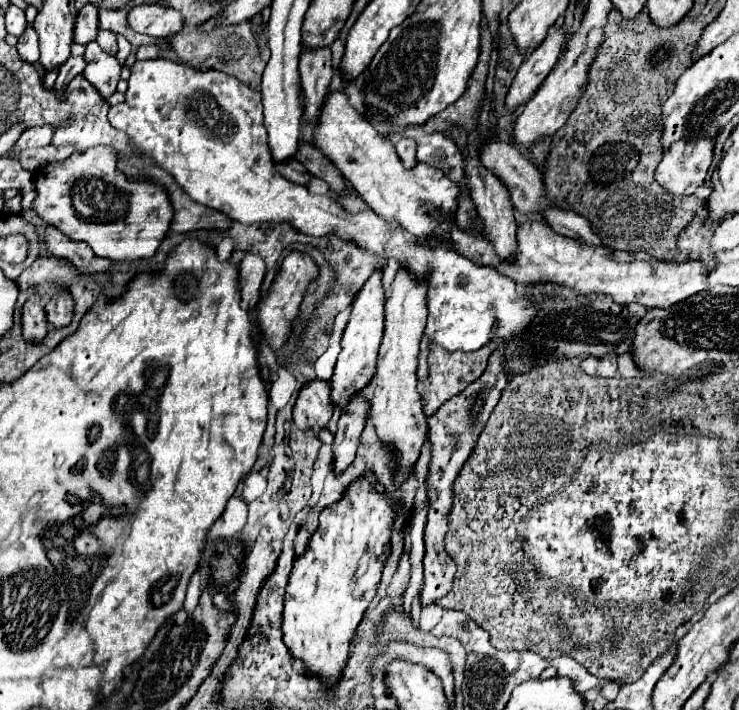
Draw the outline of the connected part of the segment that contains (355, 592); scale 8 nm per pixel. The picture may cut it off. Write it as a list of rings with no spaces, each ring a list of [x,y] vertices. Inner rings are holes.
[[[356,478],[356,482],[348,484],[348,490],[344,490],[344,498],[340,498],[340,502],[334,502],[320,512],[318,530],[310,536],[306,552],[294,558],[284,594],[284,644],[294,658],[304,660],[308,670],[312,674],[318,674],[328,684],[340,678],[340,672],[348,660],[356,626],[360,624],[364,610],[376,596],[384,562],[390,556],[390,536],[396,528],[396,518],[402,508],[400,502],[392,500],[384,492],[378,492],[376,486],[378,478]]]

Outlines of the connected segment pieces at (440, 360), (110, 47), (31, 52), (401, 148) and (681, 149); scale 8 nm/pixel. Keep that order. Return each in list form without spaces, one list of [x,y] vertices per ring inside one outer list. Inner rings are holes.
[[[430,344],[430,356],[428,356],[428,364],[430,364],[430,374],[428,374],[428,388],[424,390],[422,394],[422,400],[426,402],[424,404],[424,412],[430,416],[434,414],[446,400],[450,400],[452,396],[460,394],[470,382],[474,382],[484,370],[486,370],[486,364],[488,364],[488,356],[496,350],[496,344],[488,344],[476,352],[448,352],[436,344]]]
[[[99,29],[96,41],[104,52],[113,56],[117,54],[118,46],[116,37],[110,31]]]
[[[30,24],[26,26],[24,34],[20,36],[16,48],[18,48],[18,54],[20,54],[22,60],[26,60],[26,62],[30,62],[30,64],[38,62],[38,58],[40,58],[40,50],[38,50],[38,34],[34,32],[34,28],[32,28]]]
[[[400,138],[396,142],[396,152],[400,156],[400,160],[404,162],[404,166],[416,166],[416,142],[412,138]]]
[[[680,140],[670,146],[656,168],[658,184],[672,194],[694,194],[704,184],[714,140]]]

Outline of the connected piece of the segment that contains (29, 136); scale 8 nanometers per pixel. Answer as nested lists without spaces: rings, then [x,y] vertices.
[[[38,126],[38,128],[28,128],[24,130],[24,134],[16,140],[16,144],[12,146],[12,150],[26,150],[32,146],[48,146],[52,140],[52,128],[50,126]]]

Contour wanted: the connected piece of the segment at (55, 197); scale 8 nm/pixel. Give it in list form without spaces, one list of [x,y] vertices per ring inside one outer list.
[[[112,146],[88,148],[82,154],[48,164],[34,174],[34,212],[72,240],[88,242],[94,254],[110,260],[138,260],[156,252],[172,220],[172,204],[160,184],[130,182],[116,168]]]

